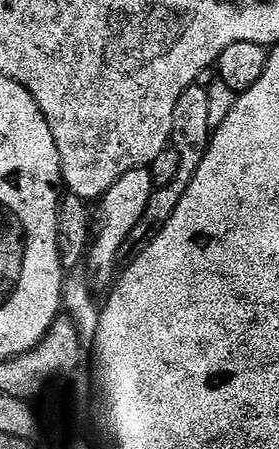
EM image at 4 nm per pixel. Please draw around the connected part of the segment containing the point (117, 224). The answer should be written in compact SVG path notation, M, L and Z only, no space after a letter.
M138 168L129 170L129 174L121 174L113 186L104 194L101 203L97 208L97 216L103 221L98 221L97 231L94 233L89 249L89 267L90 275L94 283L110 285L116 279L117 268L115 272L115 263L120 263L123 243L133 234L137 222L141 222L141 214L145 214L145 206L149 206L149 198L153 198L156 187L151 177L150 168Z

